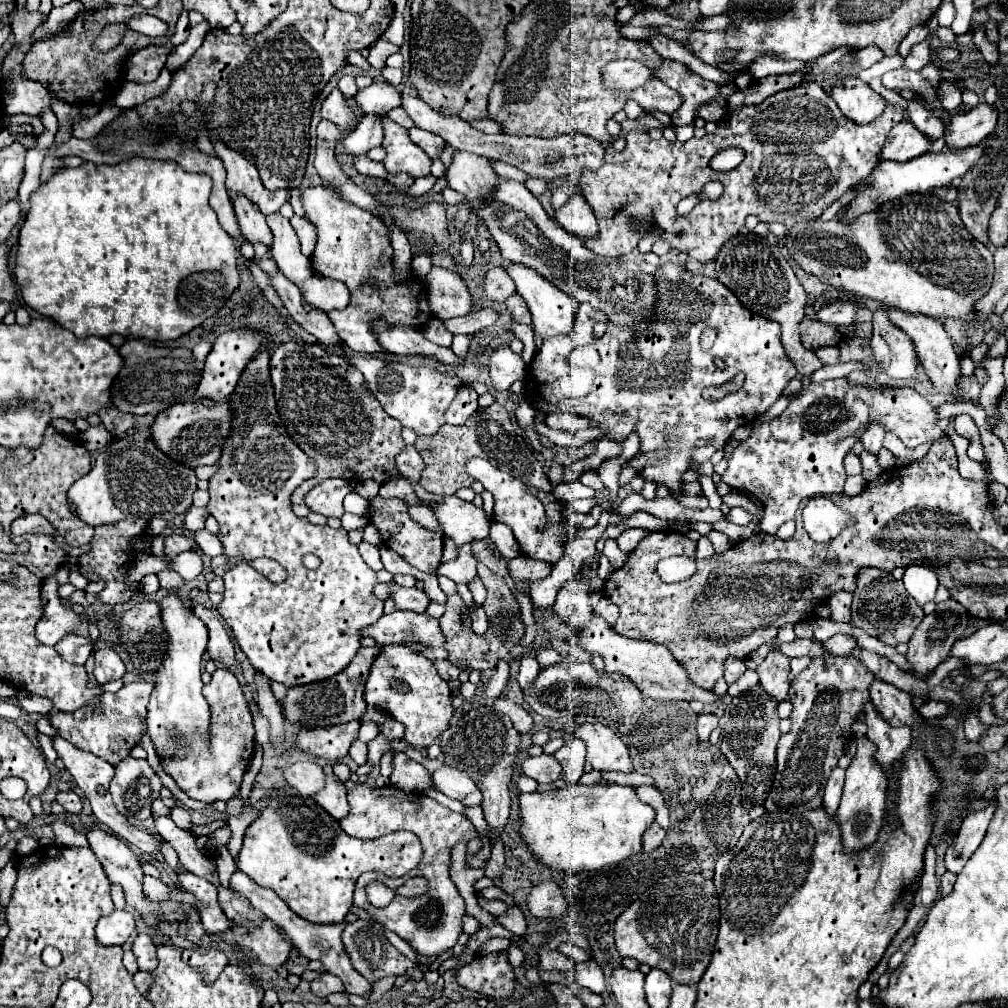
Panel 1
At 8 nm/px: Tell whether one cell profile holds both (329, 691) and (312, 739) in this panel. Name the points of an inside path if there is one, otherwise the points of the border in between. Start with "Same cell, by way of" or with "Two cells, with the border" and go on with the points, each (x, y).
Two cells, with the border (300, 729), (327, 729), (327, 727), (330, 726), (339, 726), (347, 724), (351, 721), (360, 721)

